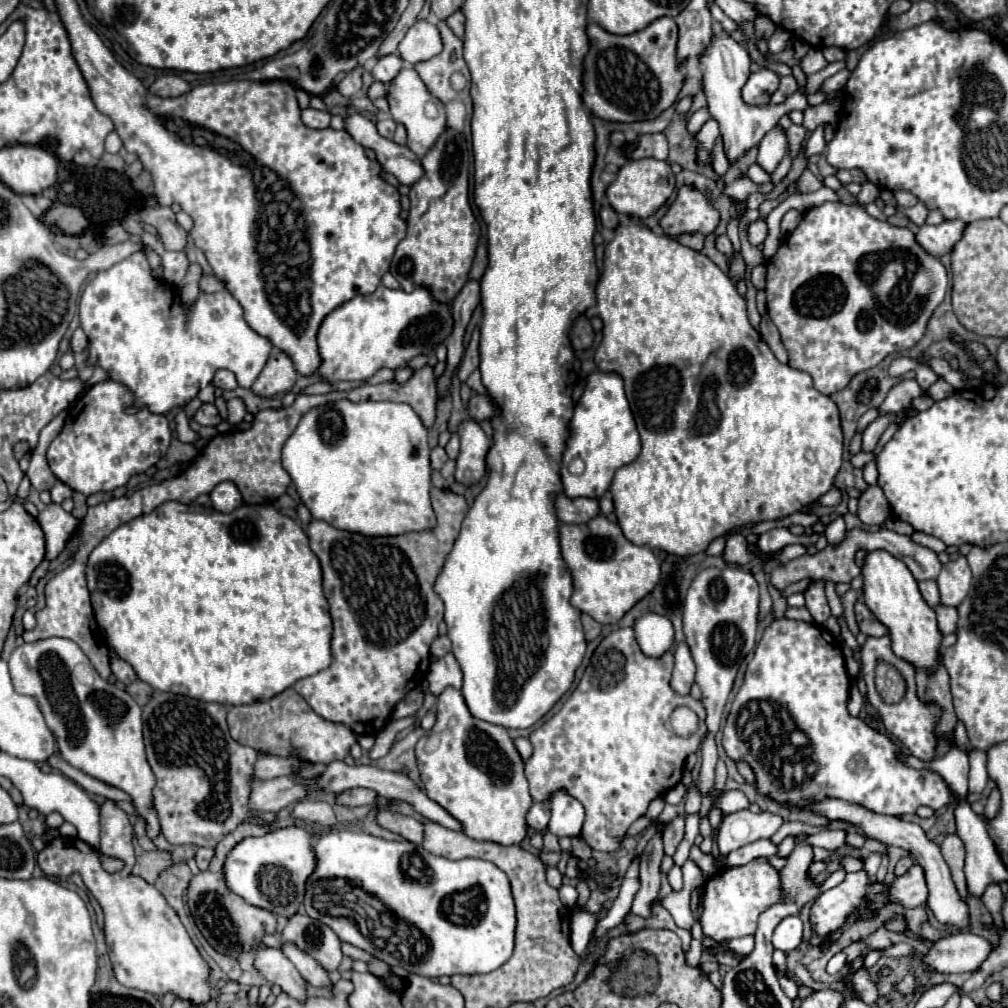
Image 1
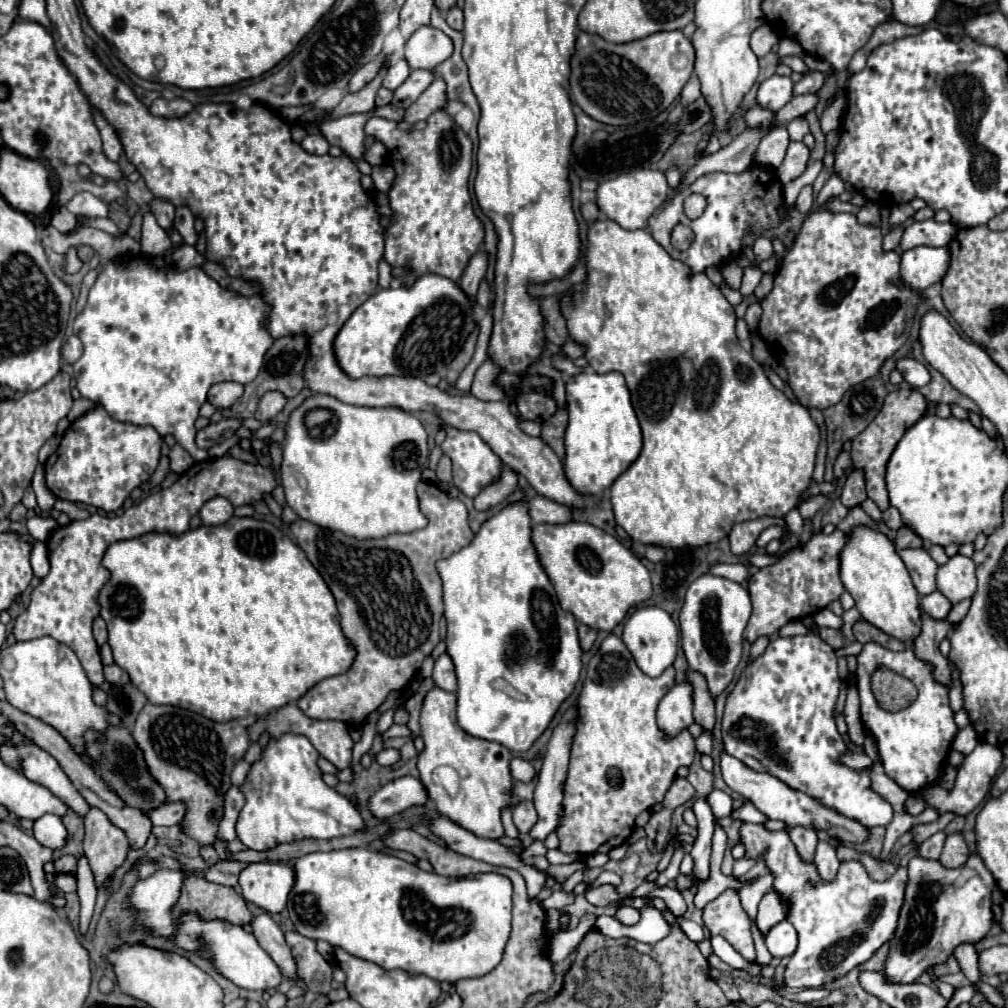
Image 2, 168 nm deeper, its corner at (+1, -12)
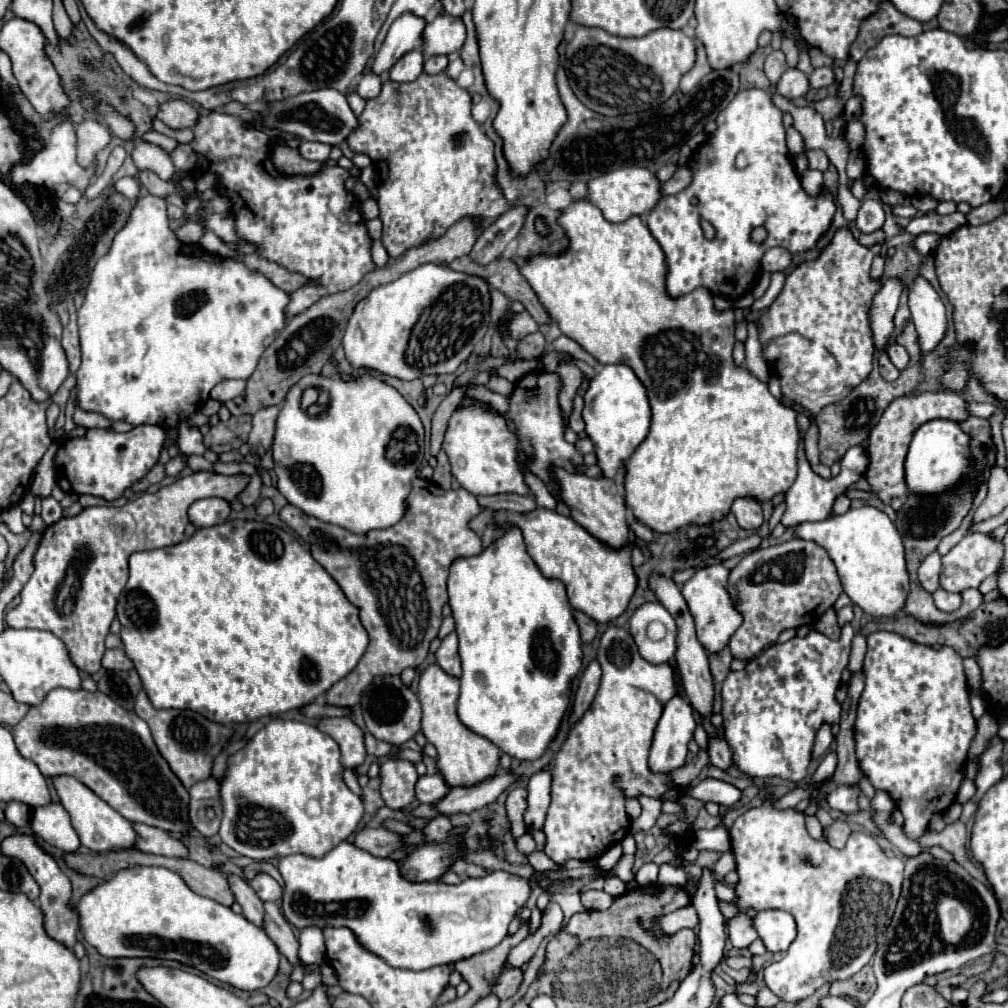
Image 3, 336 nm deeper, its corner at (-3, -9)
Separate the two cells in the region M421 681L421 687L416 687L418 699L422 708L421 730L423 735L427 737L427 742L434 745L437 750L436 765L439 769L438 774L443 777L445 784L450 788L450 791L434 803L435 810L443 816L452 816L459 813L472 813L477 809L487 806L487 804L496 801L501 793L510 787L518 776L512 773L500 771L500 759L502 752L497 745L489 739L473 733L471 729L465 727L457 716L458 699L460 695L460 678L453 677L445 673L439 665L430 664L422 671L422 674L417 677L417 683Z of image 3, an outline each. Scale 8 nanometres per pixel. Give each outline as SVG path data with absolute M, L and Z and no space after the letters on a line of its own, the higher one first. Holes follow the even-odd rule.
M430 664L417 677L417 683L420 681L421 687L416 687L422 708L420 731L427 737L427 742L432 743L437 750L438 774L443 777L445 784L449 788L473 787L495 777L500 771L501 749L489 739L473 733L457 716L460 678L448 675L439 665Z
M497 772L495 777L482 781L473 787L454 787L434 803L435 810L443 816L452 816L459 813L472 813L477 809L496 801L501 793L510 787L518 776L512 773Z

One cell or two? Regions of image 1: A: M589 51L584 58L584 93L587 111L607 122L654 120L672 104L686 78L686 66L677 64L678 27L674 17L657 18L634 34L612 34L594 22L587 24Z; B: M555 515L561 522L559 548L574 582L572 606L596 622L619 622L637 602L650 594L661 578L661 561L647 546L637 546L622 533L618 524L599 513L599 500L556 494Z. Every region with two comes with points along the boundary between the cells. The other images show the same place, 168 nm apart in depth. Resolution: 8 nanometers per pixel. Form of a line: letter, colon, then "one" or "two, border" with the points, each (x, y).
A: one
B: two, border (599, 514), (583, 523), (561, 523)

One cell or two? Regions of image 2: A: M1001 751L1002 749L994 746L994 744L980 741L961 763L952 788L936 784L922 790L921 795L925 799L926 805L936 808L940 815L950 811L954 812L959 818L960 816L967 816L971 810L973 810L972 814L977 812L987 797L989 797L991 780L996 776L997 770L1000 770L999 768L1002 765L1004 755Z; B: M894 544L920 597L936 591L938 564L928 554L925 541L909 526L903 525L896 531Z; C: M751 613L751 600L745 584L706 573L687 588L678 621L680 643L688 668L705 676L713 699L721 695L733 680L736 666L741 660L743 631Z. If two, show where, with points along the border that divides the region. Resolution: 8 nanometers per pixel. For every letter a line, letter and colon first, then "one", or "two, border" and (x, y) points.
A: one
B: two, border (924, 547), (910, 547), (897, 549)
C: one

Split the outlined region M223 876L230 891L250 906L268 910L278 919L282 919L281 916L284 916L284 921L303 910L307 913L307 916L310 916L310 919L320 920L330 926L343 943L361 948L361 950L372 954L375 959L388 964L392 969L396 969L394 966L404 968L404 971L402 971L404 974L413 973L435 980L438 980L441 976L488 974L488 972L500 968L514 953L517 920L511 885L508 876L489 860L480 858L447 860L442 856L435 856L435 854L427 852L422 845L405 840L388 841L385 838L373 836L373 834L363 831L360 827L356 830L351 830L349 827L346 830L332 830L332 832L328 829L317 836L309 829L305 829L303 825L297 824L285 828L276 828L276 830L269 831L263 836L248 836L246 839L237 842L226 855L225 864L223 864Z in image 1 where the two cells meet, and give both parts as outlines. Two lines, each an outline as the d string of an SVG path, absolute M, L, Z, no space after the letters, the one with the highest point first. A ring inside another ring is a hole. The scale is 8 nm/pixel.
M303 825L276 828L263 836L248 836L228 852L223 876L230 891L256 908L271 912L286 921L302 910L306 884L316 868L314 843L316 834Z
M362 828L356 830L328 829L316 836L314 843L316 856L316 868L306 884L306 894L302 910L310 916L310 919L320 920L330 926L340 941L352 944L372 954L377 960L382 960L392 969L394 966L404 968L404 974L413 973L430 979L438 980L441 976L488 974L500 968L514 953L515 930L517 925L515 902L512 897L511 885L508 876L498 866L480 858L466 858L464 860L447 860L442 856L435 856L427 852L422 845L408 841L388 841L385 838L373 836Z

